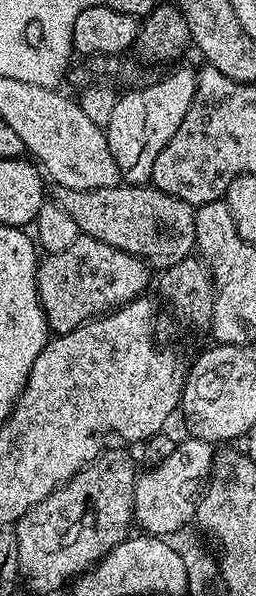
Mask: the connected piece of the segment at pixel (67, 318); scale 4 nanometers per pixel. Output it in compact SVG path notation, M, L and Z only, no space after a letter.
M77 236L75 242L71 242L71 246L67 246L67 250L59 250L59 254L48 254L38 263L37 266L37 297L41 303L41 308L45 312L45 321L49 324L50 333L62 336L71 330L75 330L81 324L86 324L88 320L96 320L97 317L105 315L107 312L114 312L117 308L121 308L124 304L130 304L136 300L138 296L146 291L145 287L150 287L151 269L145 261L140 260L138 256L127 254L123 250L115 250L115 246L107 246L107 242L99 242L90 236Z

